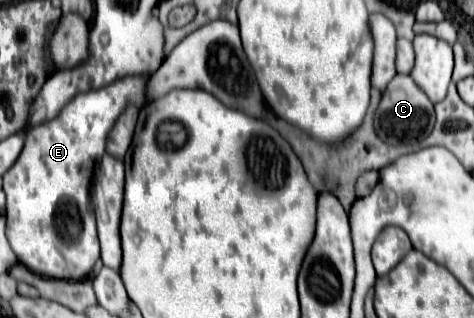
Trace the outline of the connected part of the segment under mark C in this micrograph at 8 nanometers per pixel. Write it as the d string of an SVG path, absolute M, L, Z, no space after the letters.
M396 74L396 78L392 78L388 88L384 90L380 106L374 116L374 128L378 136L388 144L418 146L432 132L434 122L436 122L434 104L424 94L424 90L408 74Z

